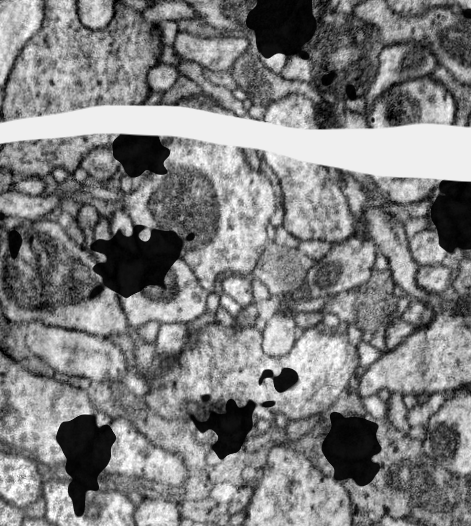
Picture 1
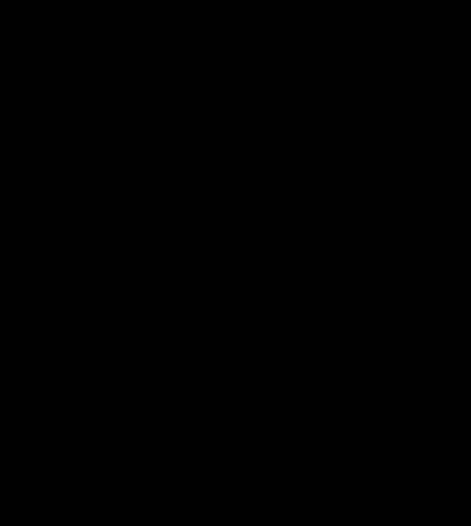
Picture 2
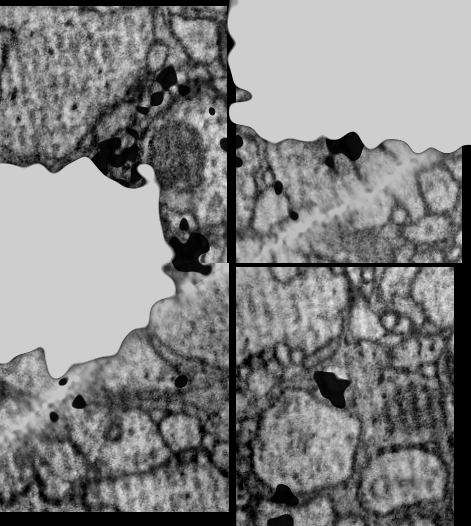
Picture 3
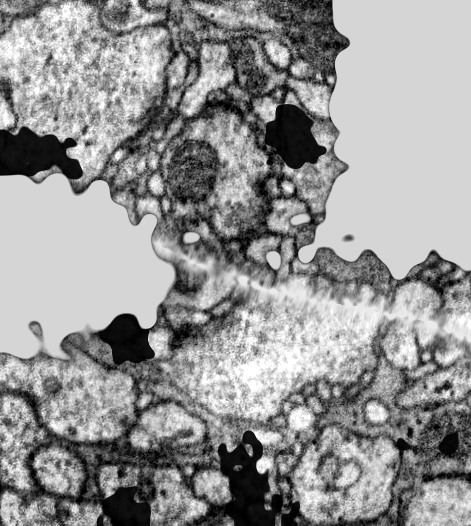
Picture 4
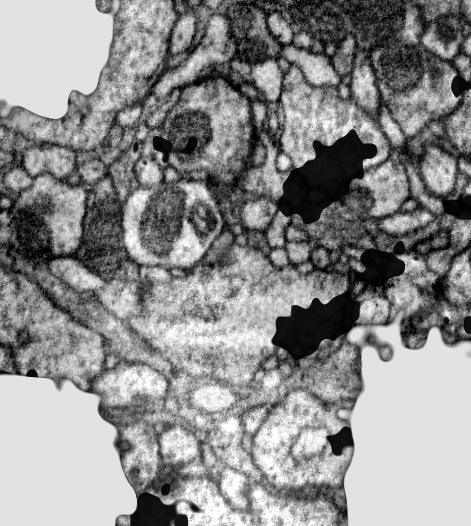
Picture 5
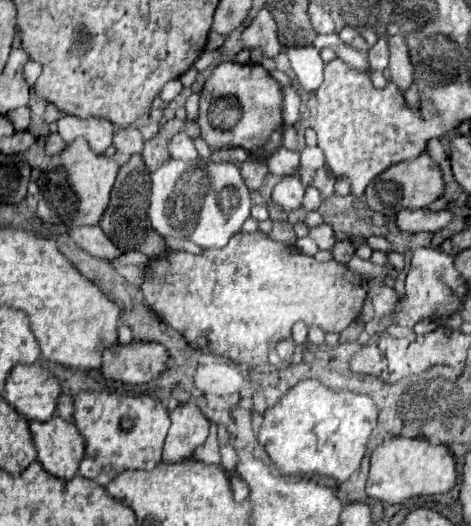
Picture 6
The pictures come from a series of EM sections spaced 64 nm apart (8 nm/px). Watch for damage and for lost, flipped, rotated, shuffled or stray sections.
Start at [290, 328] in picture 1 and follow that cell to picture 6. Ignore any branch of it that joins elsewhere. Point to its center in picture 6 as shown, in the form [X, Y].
[324, 238]

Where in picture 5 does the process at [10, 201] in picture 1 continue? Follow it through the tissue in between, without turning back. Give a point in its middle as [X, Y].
[60, 161]

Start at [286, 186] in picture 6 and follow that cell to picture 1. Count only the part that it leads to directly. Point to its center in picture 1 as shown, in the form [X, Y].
[238, 288]

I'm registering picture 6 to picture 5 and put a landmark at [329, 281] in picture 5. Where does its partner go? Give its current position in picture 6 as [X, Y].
[352, 275]

